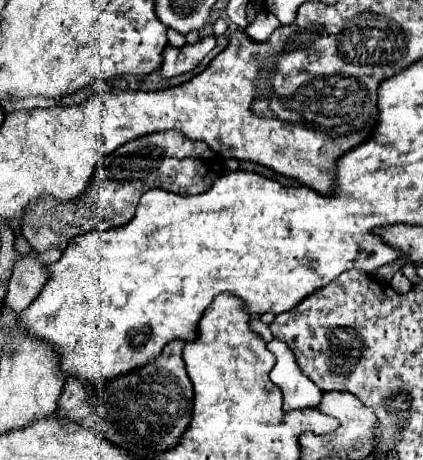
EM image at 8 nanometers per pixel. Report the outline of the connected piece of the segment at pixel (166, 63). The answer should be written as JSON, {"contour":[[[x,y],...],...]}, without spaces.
{"contour":[[[205,37],[201,41],[197,41],[195,45],[183,45],[181,49],[175,47],[165,47],[163,51],[163,63],[161,63],[161,77],[169,79],[187,71],[193,71],[201,59],[215,47],[215,39],[213,37]]]}

